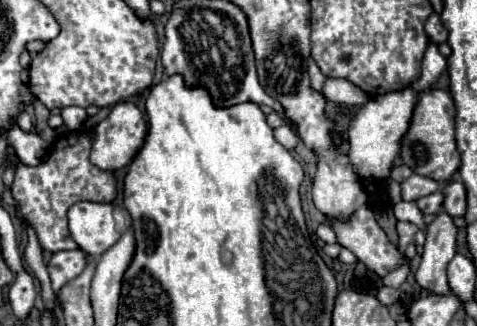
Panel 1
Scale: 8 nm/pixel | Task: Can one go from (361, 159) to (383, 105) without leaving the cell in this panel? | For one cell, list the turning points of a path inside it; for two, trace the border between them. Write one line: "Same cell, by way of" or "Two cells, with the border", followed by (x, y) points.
Same cell, by way of (365, 154), (376, 136)

